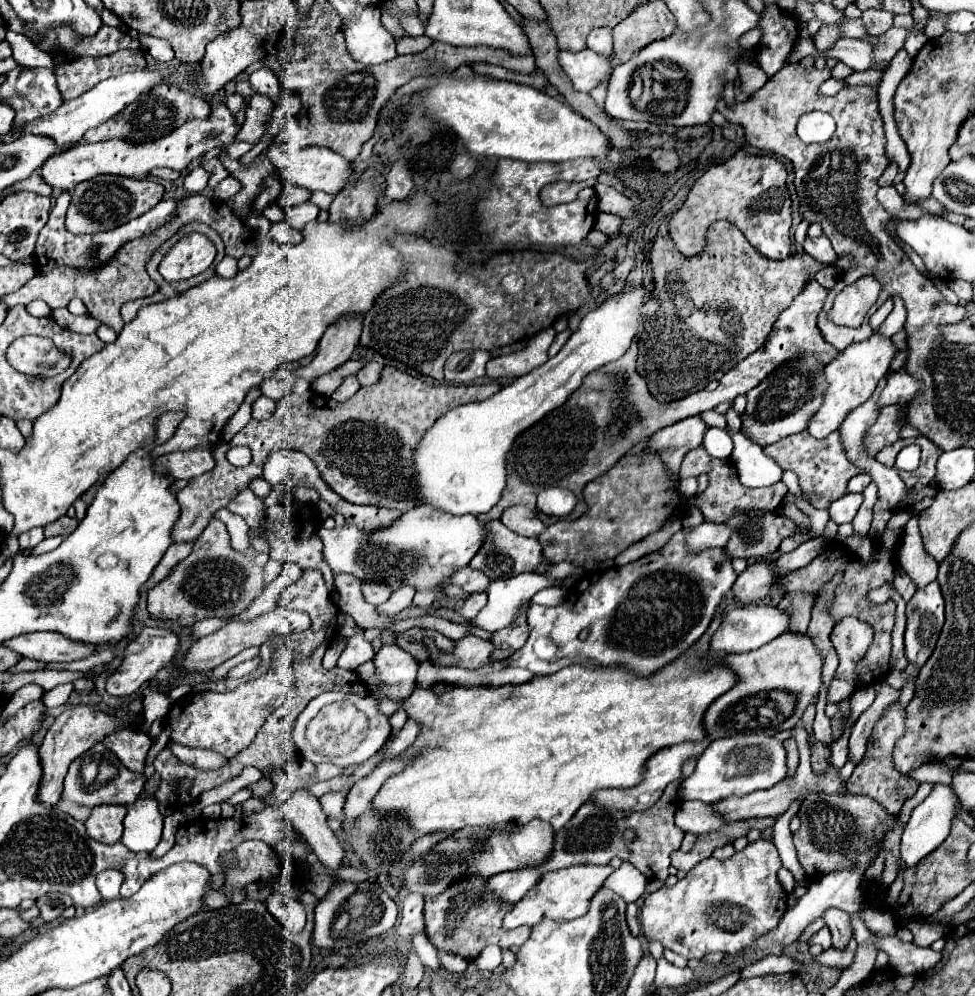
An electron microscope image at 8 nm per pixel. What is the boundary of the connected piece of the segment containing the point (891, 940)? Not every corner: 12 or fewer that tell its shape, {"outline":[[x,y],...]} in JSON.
{"outline":[[878,937],[880,951],[902,975],[932,969],[942,955],[930,947]]}

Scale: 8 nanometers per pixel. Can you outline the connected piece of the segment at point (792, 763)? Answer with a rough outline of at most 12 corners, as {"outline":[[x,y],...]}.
{"outline":[[790,737],[784,741],[786,765],[790,773],[798,767],[798,747]]}

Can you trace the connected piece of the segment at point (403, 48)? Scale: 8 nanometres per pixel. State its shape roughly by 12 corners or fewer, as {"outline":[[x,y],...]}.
{"outline":[[404,37],[396,43],[398,55],[422,53],[428,37]]}

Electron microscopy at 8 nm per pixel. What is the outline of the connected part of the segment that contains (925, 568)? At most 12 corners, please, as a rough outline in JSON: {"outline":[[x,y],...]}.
{"outline":[[918,517],[904,527],[898,565],[918,589],[936,579]]}

